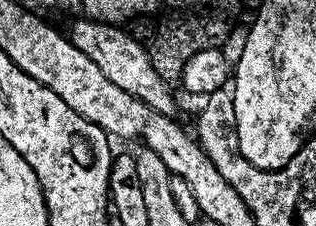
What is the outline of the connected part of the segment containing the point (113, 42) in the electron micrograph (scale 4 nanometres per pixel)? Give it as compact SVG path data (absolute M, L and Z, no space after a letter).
M78 17L71 23L69 38L113 85L125 89L133 97L137 97L145 105L149 105L154 111L159 111L163 115L174 116L175 99L171 96L172 84L164 79L155 68L155 61L152 52L146 46L133 41L129 33L122 26L116 25L111 21L93 19L90 17Z

